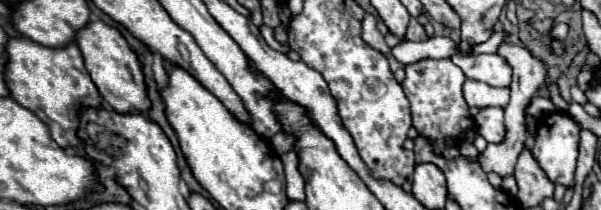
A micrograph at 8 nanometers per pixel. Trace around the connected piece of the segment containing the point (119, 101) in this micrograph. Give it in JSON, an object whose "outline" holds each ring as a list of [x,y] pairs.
{"outline":[[[101,20],[89,22],[87,26],[83,26],[75,32],[75,44],[79,46],[79,50],[83,54],[85,68],[89,72],[93,84],[97,86],[103,100],[115,112],[121,112],[121,114],[145,112],[149,108],[141,64],[139,64],[135,52],[129,48],[127,40],[121,36],[121,32],[117,28],[107,26]]]}

